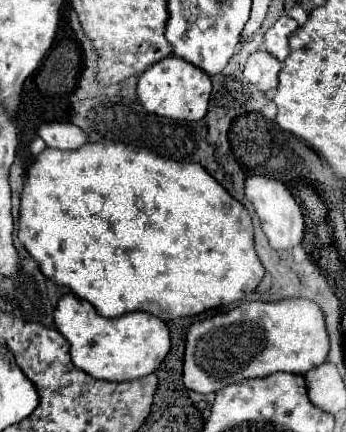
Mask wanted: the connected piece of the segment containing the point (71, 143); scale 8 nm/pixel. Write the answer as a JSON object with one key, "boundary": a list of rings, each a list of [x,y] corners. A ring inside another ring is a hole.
{"boundary":[[[47,122],[39,128],[39,136],[57,150],[77,150],[87,142],[87,134],[71,122]]]}

